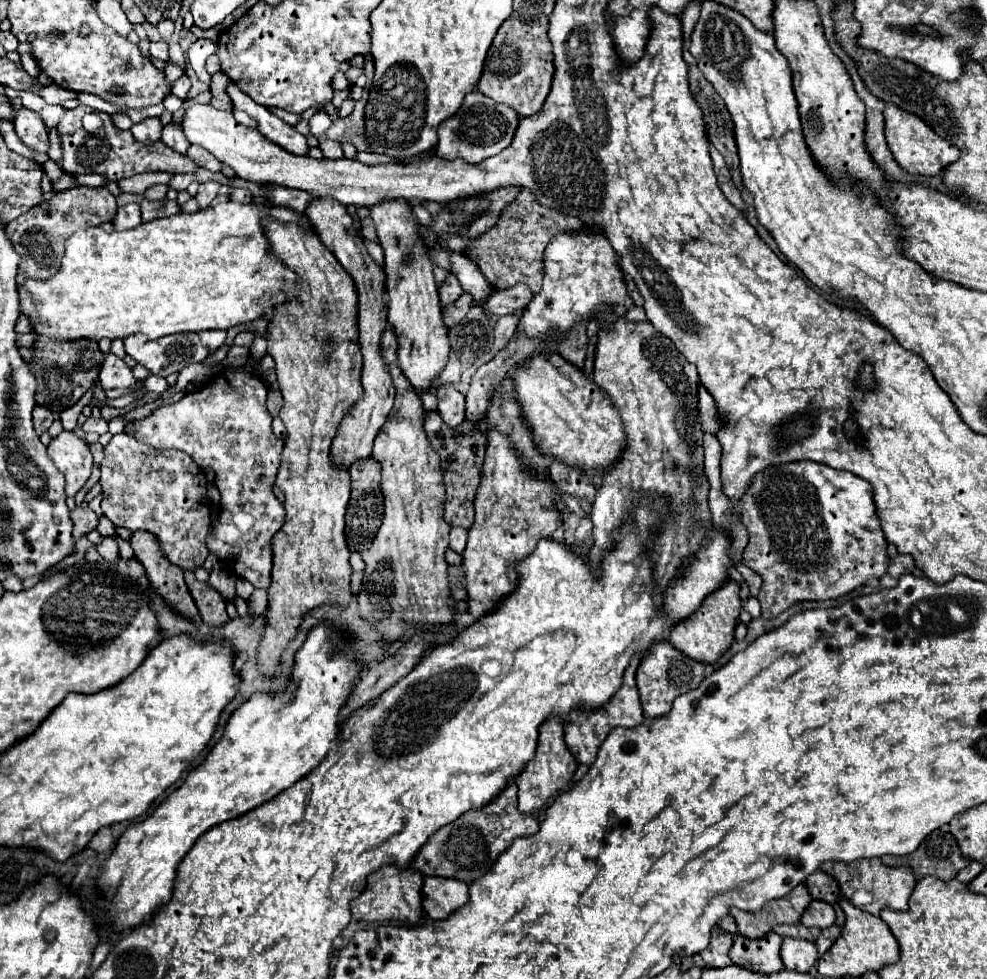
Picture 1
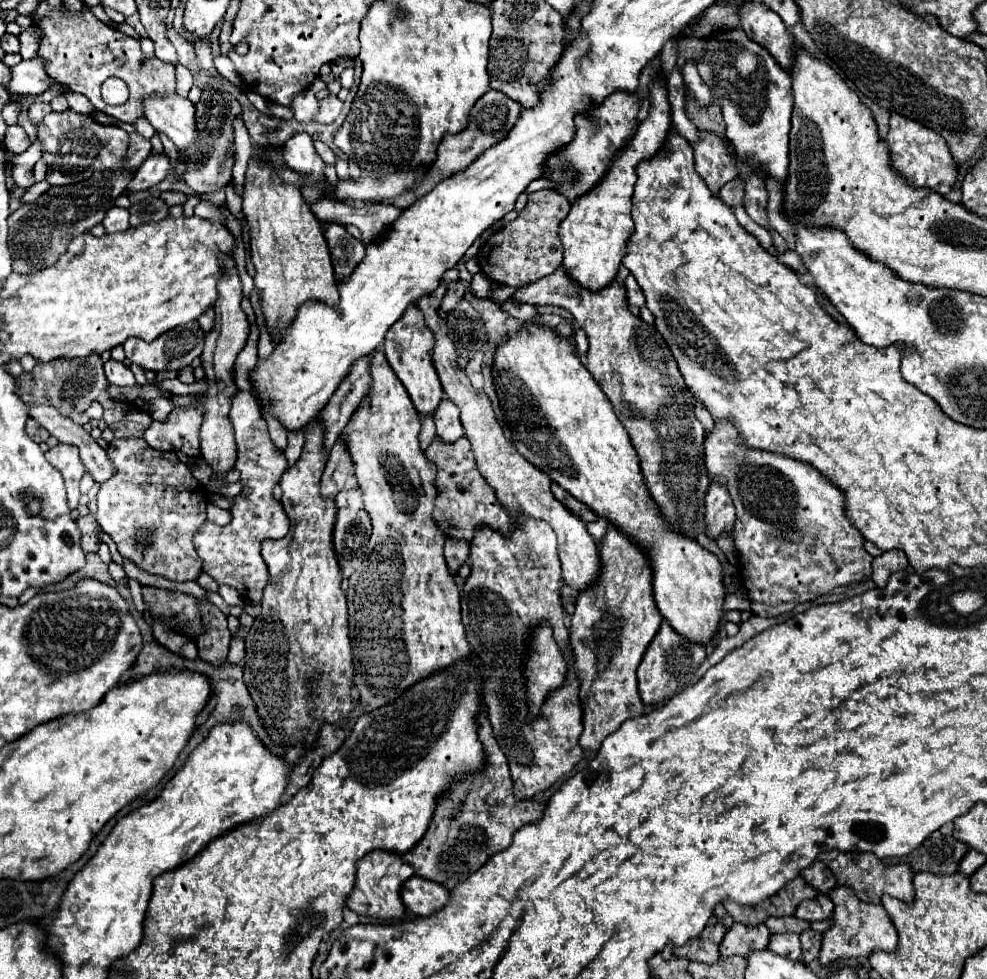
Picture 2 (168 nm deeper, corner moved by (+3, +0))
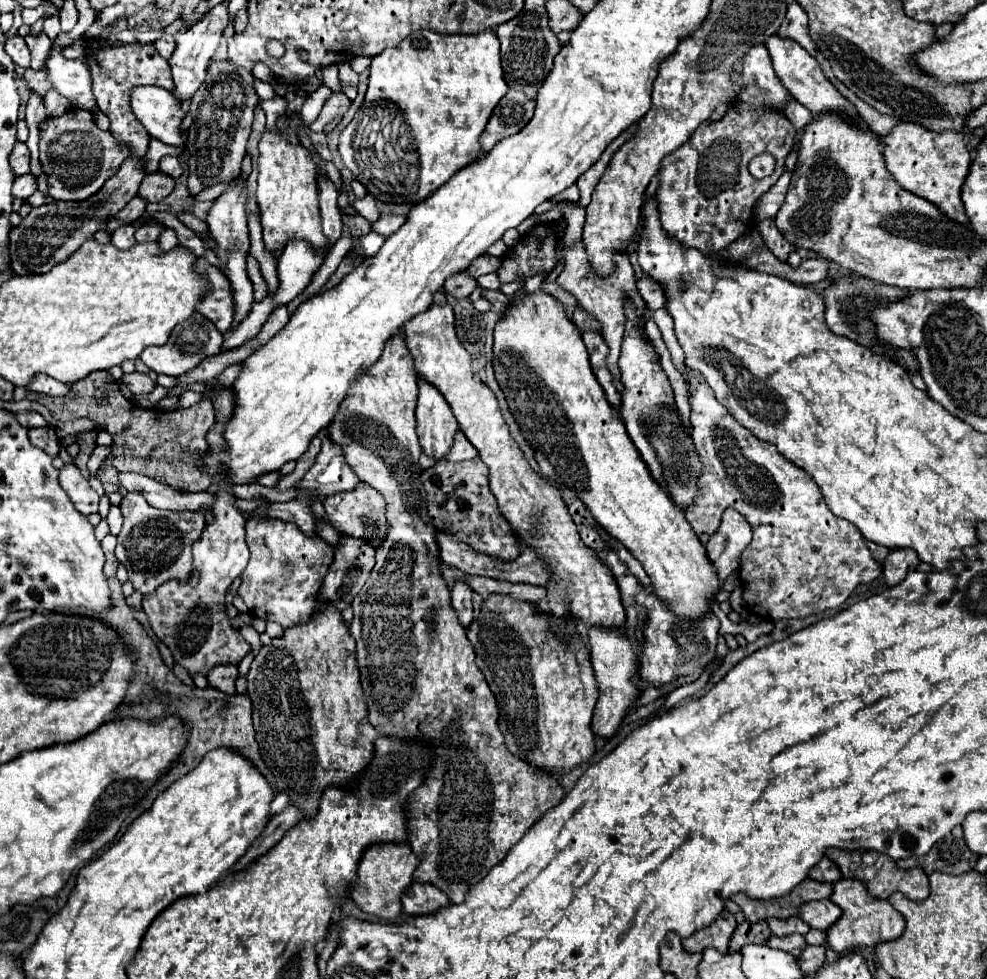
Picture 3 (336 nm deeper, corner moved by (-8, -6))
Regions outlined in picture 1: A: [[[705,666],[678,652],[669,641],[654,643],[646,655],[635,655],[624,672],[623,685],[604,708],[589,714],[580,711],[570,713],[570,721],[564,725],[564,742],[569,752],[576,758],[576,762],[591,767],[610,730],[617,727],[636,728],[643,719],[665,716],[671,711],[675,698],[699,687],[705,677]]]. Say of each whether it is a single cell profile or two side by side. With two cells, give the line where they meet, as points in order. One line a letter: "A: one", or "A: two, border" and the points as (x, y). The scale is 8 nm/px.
A: two, border (641, 656), (634, 677), (644, 718)

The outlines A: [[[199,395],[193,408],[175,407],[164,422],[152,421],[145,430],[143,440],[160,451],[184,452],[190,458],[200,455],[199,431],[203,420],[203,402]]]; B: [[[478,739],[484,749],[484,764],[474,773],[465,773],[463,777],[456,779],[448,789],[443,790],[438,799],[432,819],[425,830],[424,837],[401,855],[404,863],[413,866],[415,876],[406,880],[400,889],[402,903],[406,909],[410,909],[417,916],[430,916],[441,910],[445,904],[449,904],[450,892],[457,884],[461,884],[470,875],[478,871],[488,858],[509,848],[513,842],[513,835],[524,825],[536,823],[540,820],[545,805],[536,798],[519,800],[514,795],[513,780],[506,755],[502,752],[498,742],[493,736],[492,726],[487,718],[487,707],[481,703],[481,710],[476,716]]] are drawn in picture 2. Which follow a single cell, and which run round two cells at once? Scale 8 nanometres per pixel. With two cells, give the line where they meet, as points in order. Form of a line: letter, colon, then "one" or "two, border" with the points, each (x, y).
A: one
B: two, border (415, 875), (420, 875), (425, 879), (432, 879), (440, 883), (449, 892)

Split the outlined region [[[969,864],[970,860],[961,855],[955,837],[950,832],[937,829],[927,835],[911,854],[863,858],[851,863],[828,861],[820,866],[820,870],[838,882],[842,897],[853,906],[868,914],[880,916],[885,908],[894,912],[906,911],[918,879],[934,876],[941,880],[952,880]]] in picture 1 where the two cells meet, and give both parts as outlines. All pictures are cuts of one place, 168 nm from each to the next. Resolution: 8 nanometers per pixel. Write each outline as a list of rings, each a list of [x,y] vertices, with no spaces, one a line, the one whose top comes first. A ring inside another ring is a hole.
[[[940,829],[927,835],[911,854],[886,855],[880,859],[885,866],[911,868],[916,879],[934,876],[941,880],[952,880],[970,864],[970,860],[961,855],[955,837]]]
[[[880,857],[863,858],[851,863],[828,861],[820,866],[820,870],[838,882],[842,897],[849,900],[853,906],[874,916],[880,916],[880,912],[885,908],[894,912],[906,911],[918,881],[911,868],[885,866]]]

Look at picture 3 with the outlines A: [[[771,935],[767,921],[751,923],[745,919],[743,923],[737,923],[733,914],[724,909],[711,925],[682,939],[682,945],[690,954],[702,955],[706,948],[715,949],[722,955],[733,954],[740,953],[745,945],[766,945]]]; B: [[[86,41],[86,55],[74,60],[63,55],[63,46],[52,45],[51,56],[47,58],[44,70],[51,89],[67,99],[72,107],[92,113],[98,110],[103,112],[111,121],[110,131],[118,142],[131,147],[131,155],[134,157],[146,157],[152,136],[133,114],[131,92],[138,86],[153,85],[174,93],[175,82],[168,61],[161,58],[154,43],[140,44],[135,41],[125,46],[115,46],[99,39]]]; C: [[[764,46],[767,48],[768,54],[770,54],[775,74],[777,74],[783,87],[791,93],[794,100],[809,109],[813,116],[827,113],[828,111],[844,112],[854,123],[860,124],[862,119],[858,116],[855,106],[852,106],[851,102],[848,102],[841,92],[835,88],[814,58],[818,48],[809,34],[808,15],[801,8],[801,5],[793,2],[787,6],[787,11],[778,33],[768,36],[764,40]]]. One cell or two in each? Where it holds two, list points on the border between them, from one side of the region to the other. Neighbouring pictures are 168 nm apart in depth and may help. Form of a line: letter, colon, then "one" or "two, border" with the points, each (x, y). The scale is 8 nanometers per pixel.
A: two, border (738, 923), (728, 941), (729, 952)
B: two, border (85, 56), (84, 60), (90, 77), (90, 90), (98, 109)
C: two, border (778, 32), (782, 36), (794, 39), (813, 55)

